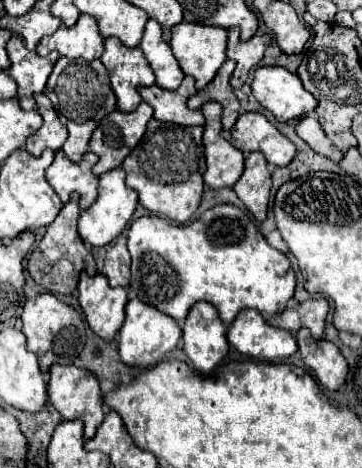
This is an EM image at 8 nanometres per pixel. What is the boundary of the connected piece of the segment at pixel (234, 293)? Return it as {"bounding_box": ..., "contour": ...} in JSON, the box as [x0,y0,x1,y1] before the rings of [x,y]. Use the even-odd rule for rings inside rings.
{"bounding_box":[128,206,296,326],"contour":[[[214,206],[190,224],[172,224],[170,220],[160,216],[142,216],[130,226],[128,250],[132,256],[130,288],[134,290],[134,294],[142,302],[158,308],[178,322],[182,322],[188,310],[200,300],[214,304],[222,322],[228,326],[244,308],[254,308],[260,314],[270,316],[282,312],[286,308],[286,302],[294,296],[296,274],[290,270],[290,260],[286,258],[286,254],[272,248],[254,226],[254,222],[244,214],[244,210],[236,206]]]}

